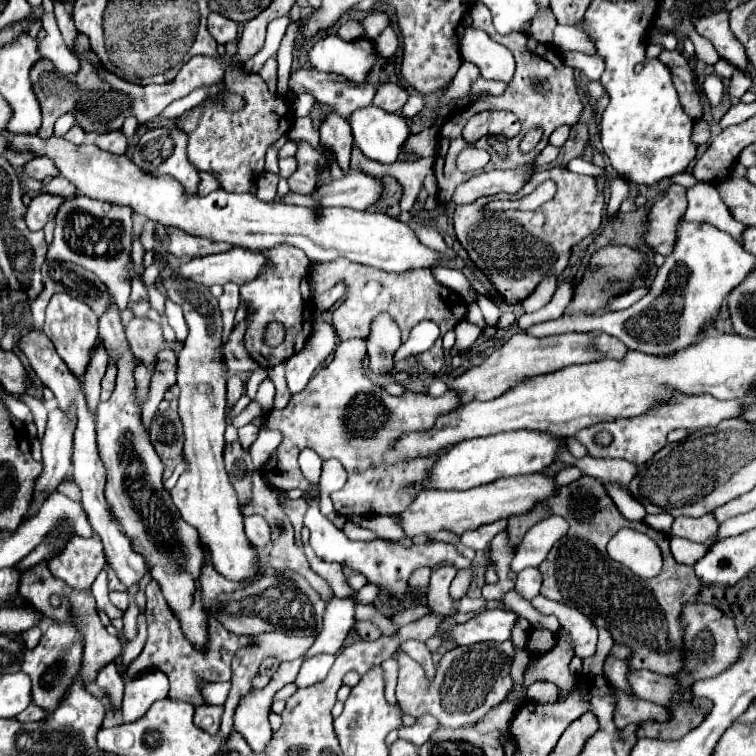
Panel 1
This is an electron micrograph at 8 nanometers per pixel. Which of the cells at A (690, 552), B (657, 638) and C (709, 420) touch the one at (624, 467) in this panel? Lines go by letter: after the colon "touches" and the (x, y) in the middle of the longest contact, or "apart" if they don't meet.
A: apart
B: touches (594, 477)
C: touches (615, 457)

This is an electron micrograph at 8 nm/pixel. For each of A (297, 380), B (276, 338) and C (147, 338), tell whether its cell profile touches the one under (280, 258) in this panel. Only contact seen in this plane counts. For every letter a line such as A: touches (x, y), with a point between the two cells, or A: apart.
A: touches (307, 339)
B: touches (264, 332)
C: apart

